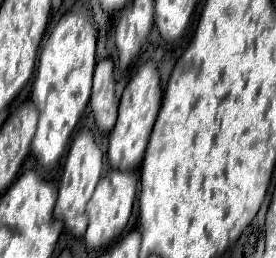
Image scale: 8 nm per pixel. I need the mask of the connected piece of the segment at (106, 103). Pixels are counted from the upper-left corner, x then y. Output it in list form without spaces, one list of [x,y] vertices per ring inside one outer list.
[[[102,59],[96,65],[94,71],[94,87],[89,105],[94,113],[96,125],[102,133],[110,133],[116,117],[118,117],[118,99],[114,95],[114,75],[112,75],[114,63],[110,59]]]

